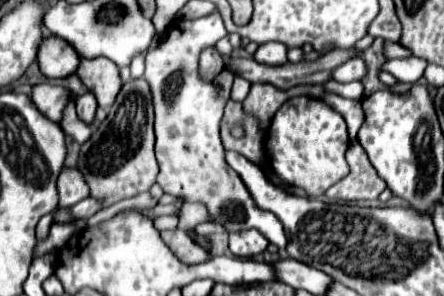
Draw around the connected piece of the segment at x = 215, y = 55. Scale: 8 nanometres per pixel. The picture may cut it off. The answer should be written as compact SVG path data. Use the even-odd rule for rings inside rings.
M207 48L203 52L203 58L201 58L201 74L203 78L207 80L213 80L221 70L223 70L223 58L219 56L219 52L215 48Z

